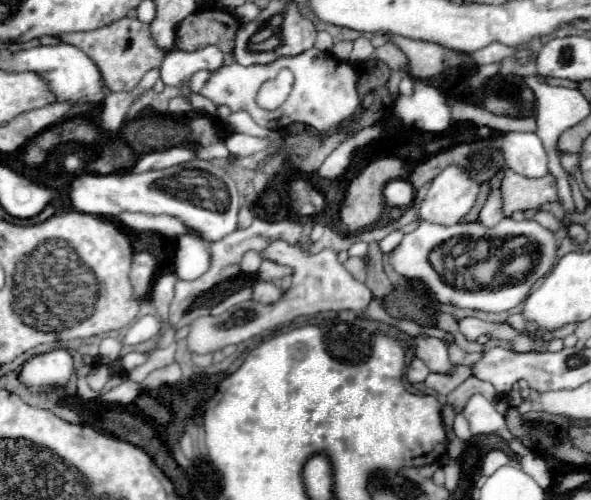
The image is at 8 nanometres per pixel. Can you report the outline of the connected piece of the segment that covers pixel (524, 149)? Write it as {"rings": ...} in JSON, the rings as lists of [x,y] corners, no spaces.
{"rings":[[[505,133],[501,153],[509,169],[525,177],[545,177],[549,173],[547,153],[535,133]]]}

